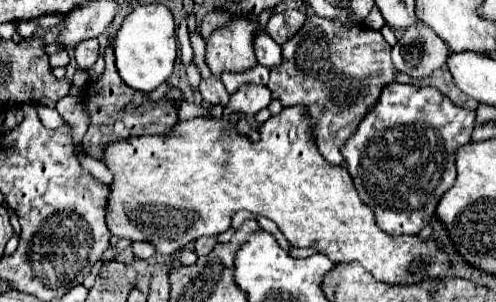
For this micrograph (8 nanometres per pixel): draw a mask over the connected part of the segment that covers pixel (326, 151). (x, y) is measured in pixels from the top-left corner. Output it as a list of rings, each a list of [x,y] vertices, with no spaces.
[[[307,18],[299,32],[283,44],[283,64],[271,68],[267,88],[283,108],[303,106],[313,124],[313,140],[317,150],[329,164],[343,164],[341,156],[343,142],[355,132],[359,118],[371,110],[387,82],[407,82],[417,86],[435,86],[443,96],[451,98],[465,110],[475,110],[479,102],[457,90],[451,74],[445,68],[435,70],[427,78],[411,78],[399,72],[391,62],[391,46],[385,42],[381,32],[367,28],[365,24],[343,26],[329,18]]]

